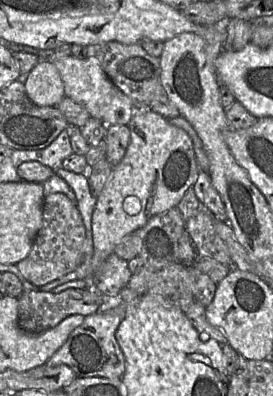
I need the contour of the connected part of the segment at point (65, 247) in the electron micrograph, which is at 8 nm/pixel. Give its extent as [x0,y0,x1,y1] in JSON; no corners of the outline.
[17,194,86,288]

